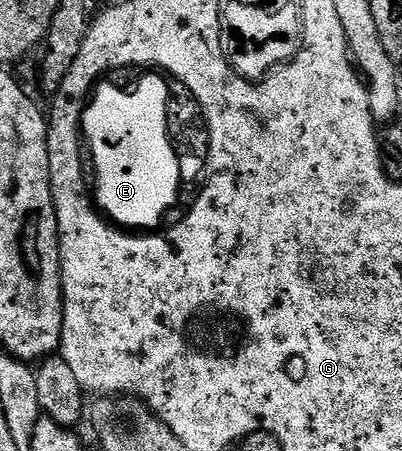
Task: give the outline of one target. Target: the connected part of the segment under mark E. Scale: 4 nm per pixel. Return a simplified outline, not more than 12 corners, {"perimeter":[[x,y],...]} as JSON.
{"perimeter":[[161,82],[98,88],[82,126],[98,207],[161,217]]}

